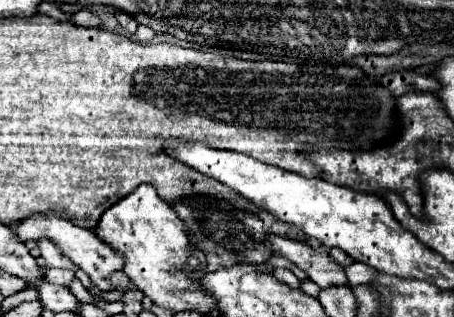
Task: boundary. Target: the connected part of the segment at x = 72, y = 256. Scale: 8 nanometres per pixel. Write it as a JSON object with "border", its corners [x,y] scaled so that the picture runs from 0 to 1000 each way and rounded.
{"border":[[[84,672],[62,678],[57,691],[44,697],[44,710],[35,722],[35,741],[40,741],[44,760],[88,754],[88,748],[101,748],[101,754],[119,760],[119,773],[132,785],[132,798],[145,804],[163,836],[172,836],[172,849],[181,849],[198,874],[198,886],[216,912],[225,912],[225,918],[242,918],[247,912],[242,893],[238,893],[238,880],[242,880],[242,868],[251,855],[264,855],[269,849],[269,830],[273,830],[269,804],[256,798],[247,779],[238,779],[229,760],[220,760],[203,729],[181,722],[181,716],[163,710],[159,697],[132,691],[123,678],[84,678]]]}

